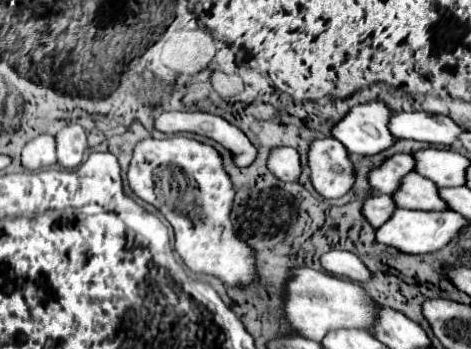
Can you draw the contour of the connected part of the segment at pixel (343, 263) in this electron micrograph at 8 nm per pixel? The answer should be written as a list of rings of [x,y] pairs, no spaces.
[[[328,251],[322,255],[322,267],[334,275],[340,275],[340,277],[348,277],[352,281],[358,281],[358,283],[366,283],[374,277],[374,273],[364,265],[364,261],[352,253],[352,251]]]

